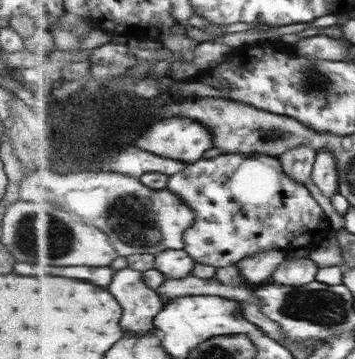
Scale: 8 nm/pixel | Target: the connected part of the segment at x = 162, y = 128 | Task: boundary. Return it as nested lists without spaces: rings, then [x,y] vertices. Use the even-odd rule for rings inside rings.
[[[173,117],[173,119],[163,119],[163,121],[155,123],[153,127],[149,127],[139,137],[137,147],[154,154],[159,154],[161,157],[193,163],[199,161],[205,151],[213,149],[213,133],[201,121],[185,119],[185,117]]]

